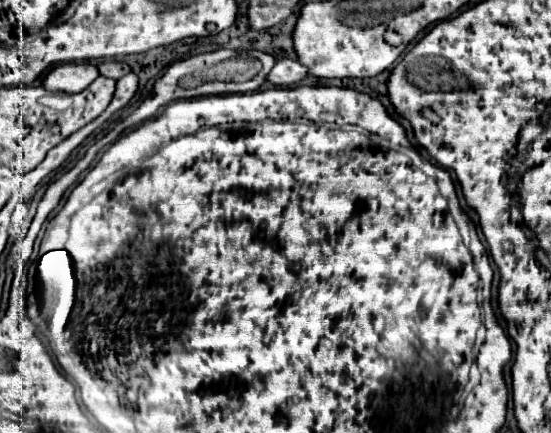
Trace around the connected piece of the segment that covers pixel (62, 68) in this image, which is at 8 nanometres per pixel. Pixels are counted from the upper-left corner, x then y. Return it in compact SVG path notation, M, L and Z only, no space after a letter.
M62 63L52 67L44 79L42 87L56 93L80 93L98 77L98 69L92 63Z

